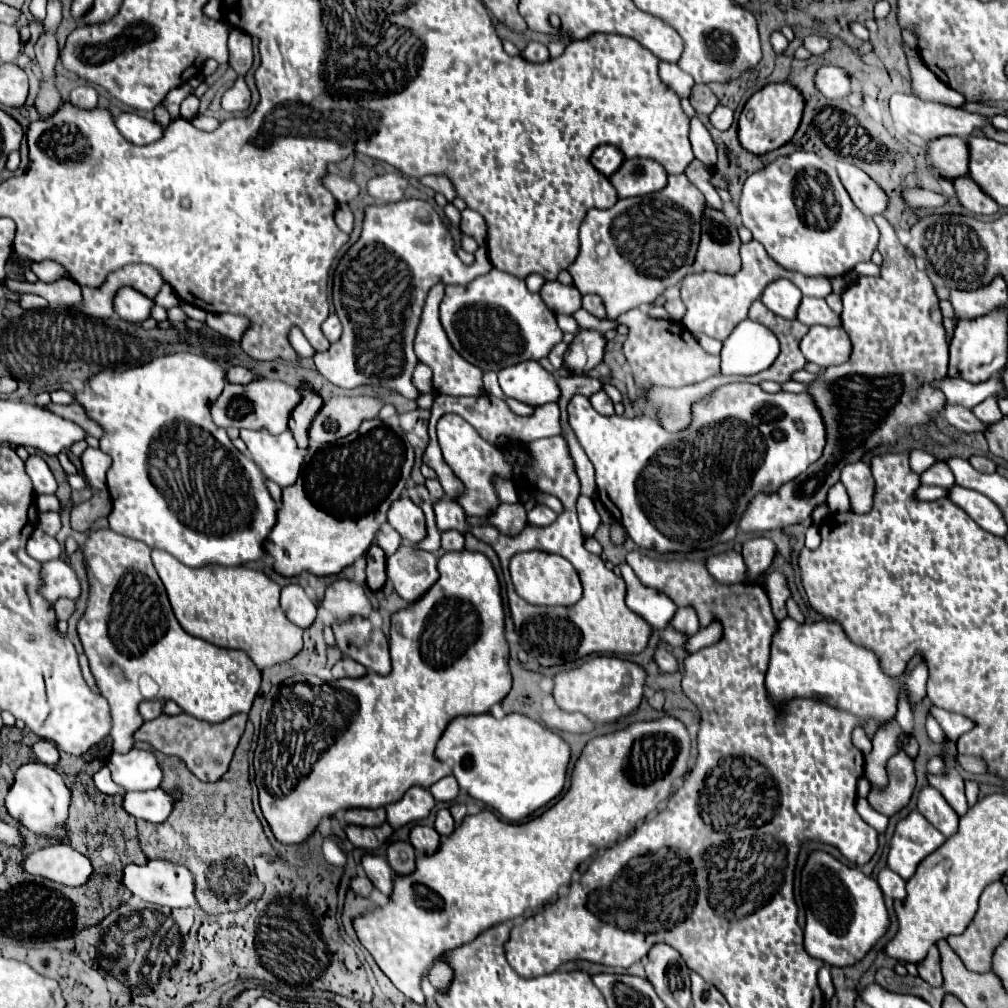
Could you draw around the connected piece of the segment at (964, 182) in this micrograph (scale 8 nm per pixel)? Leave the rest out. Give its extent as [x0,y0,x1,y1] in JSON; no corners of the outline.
[954,174,998,214]

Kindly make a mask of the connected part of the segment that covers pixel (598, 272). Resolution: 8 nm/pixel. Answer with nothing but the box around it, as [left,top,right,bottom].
[568,174,704,320]

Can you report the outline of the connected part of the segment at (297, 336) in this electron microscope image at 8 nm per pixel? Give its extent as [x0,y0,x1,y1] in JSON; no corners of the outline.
[290,328,314,358]

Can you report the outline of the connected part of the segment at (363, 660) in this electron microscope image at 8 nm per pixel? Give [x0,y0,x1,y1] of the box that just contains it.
[332,616,390,676]

